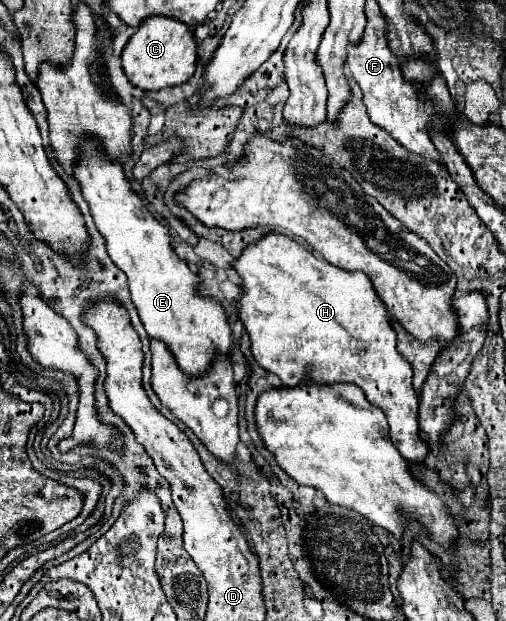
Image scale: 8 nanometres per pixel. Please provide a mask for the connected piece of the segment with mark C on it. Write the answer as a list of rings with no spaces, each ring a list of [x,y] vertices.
[[[166,16],[146,18],[122,50],[122,68],[128,80],[142,90],[162,90],[184,84],[196,68],[196,42],[192,30]]]

